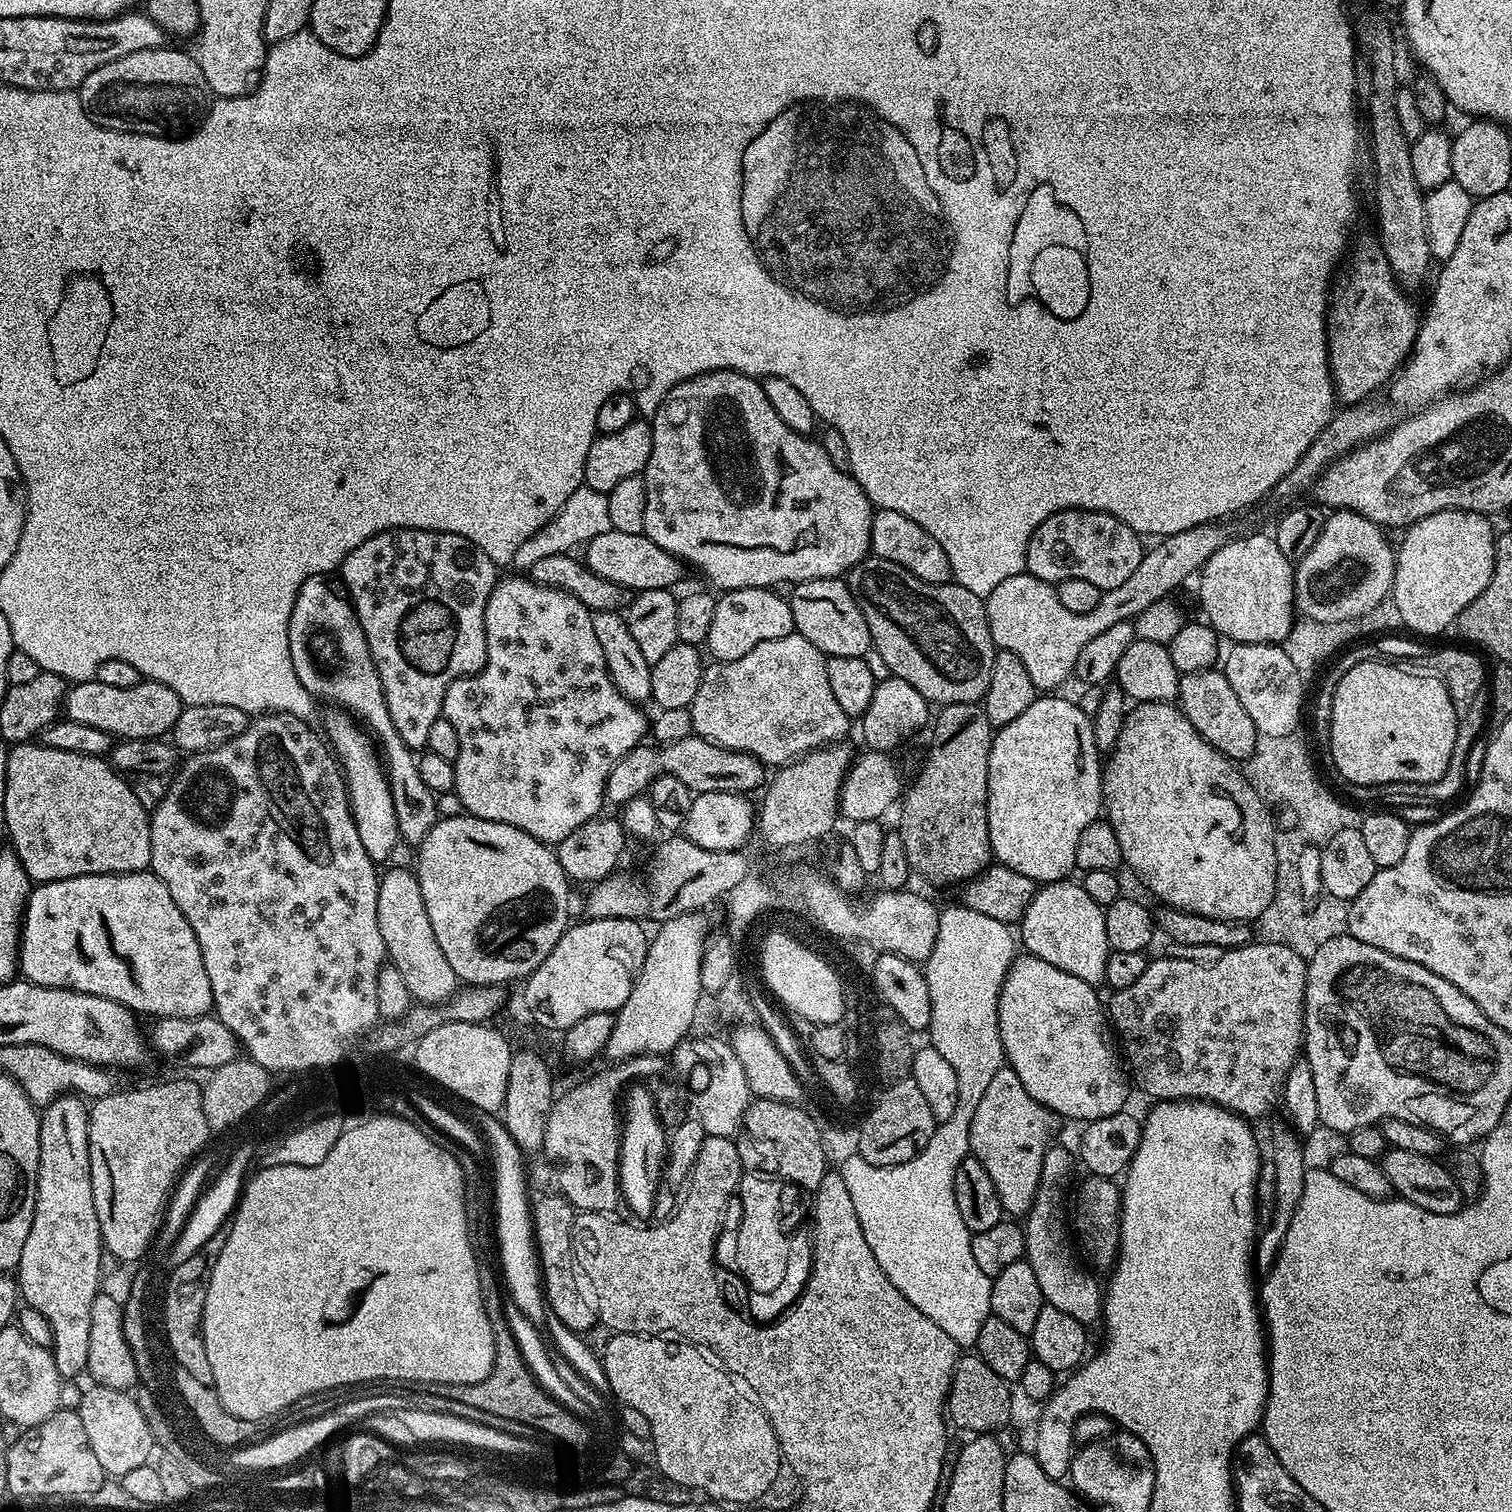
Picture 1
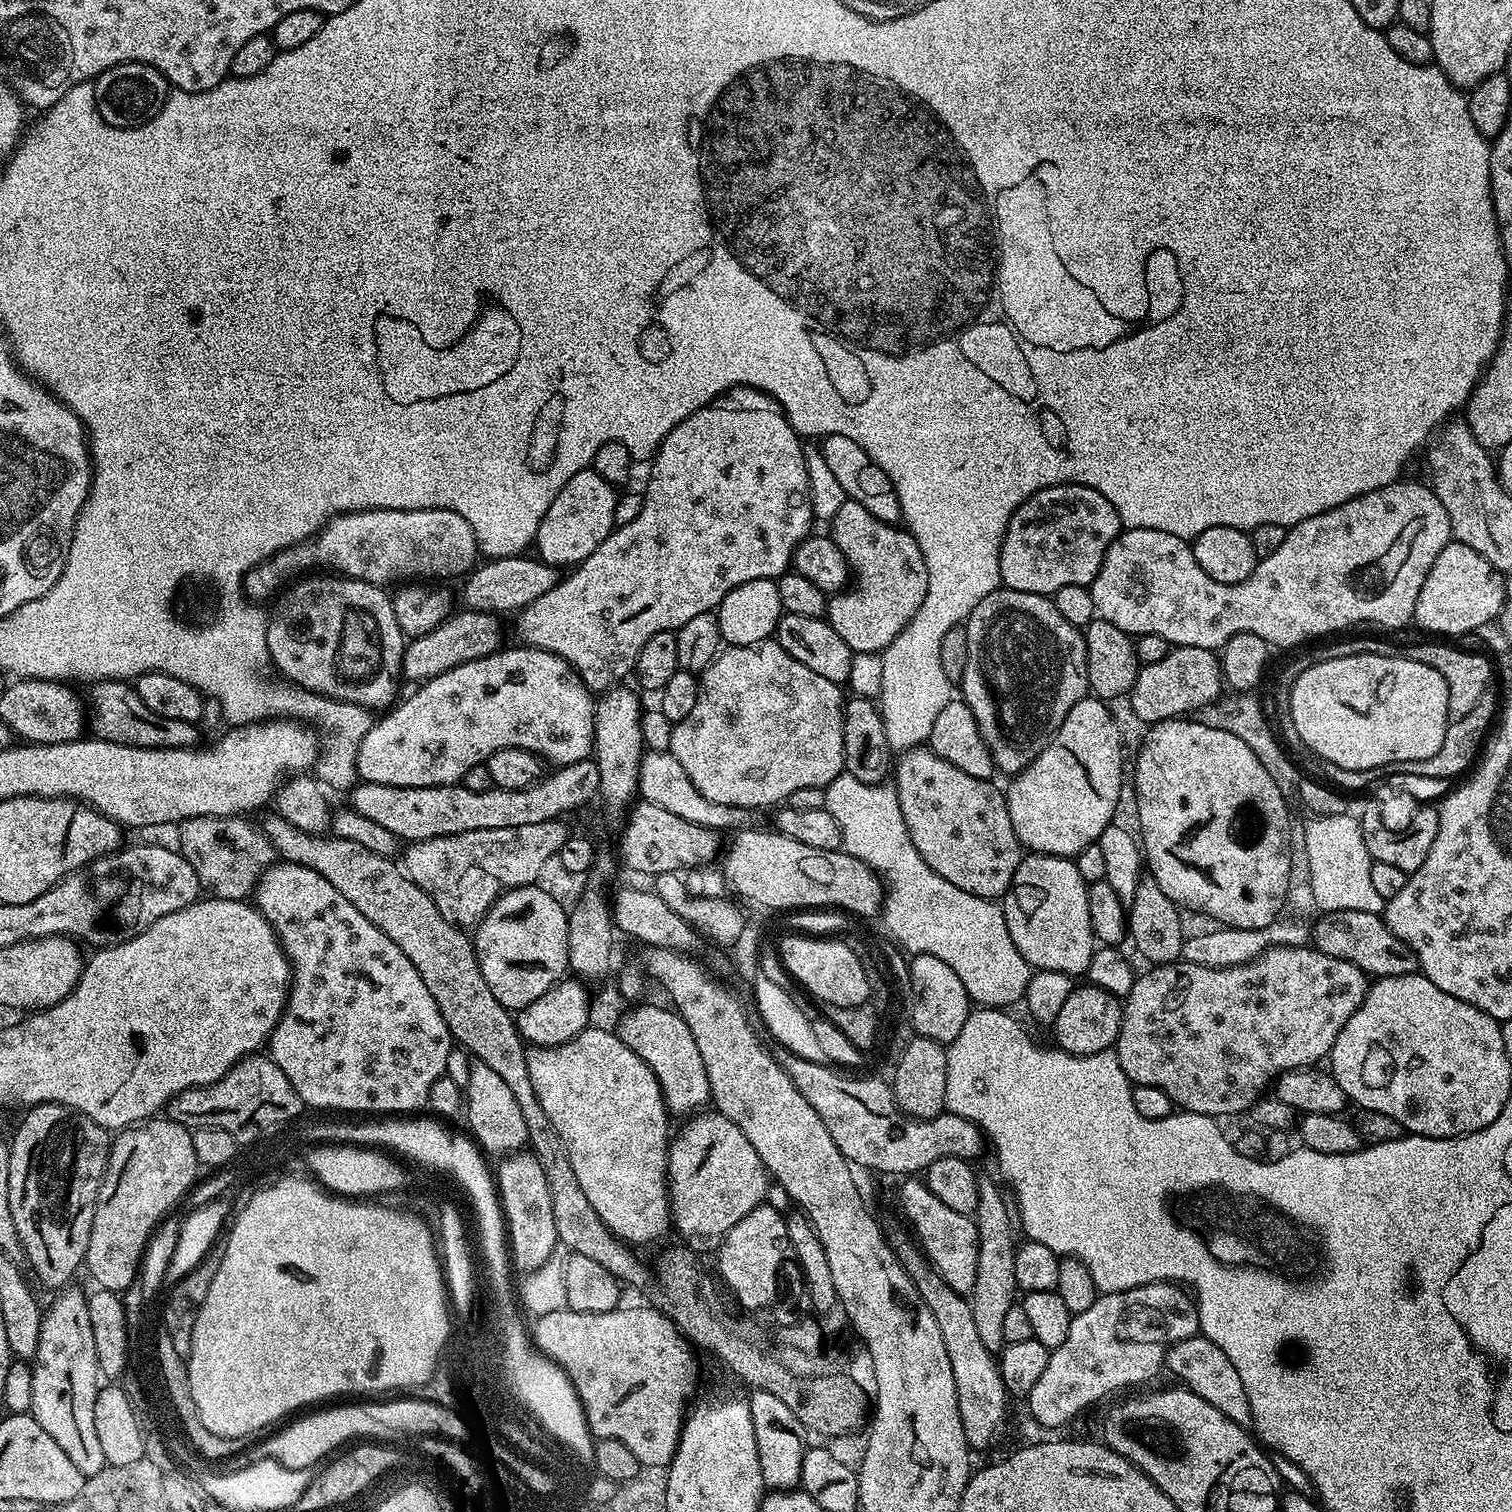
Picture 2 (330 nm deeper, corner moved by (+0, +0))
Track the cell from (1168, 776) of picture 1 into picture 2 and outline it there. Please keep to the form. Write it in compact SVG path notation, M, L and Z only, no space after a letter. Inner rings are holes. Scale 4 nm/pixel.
M1173 718L1151 725L1145 731L1136 756L1136 804L1134 810L1140 816L1139 839L1142 841L1142 855L1146 861L1147 871L1162 886L1162 894L1170 898L1176 907L1189 912L1210 914L1225 928L1265 928L1274 923L1285 910L1288 899L1287 884L1290 878L1291 854L1289 836L1294 823L1288 817L1289 801L1278 790L1277 783L1270 778L1269 772L1262 766L1254 751L1246 742L1232 733L1202 725L1195 718Z

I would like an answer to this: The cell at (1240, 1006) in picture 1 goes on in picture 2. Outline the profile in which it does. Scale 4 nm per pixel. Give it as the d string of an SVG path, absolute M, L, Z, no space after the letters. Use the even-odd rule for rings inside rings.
M1273 946L1267 948L1261 956L1256 956L1250 962L1230 966L1229 968L1211 968L1201 964L1191 964L1181 959L1175 964L1158 964L1147 969L1149 972L1140 972L1134 986L1128 995L1123 997L1124 1017L1120 1033L1114 1045L1114 1051L1122 1070L1127 1074L1133 1085L1158 1086L1158 1090L1166 1090L1170 1094L1173 1105L1186 1112L1197 1112L1203 1116L1221 1118L1220 1116L1236 1116L1239 1112L1247 1113L1257 1100L1269 1091L1270 1085L1276 1077L1295 1068L1310 1068L1319 1065L1320 1059L1327 1057L1332 1051L1334 1042L1346 1026L1350 1014L1358 1010L1368 992L1370 977L1354 962L1346 962L1342 958L1334 958L1322 954L1315 946L1301 946L1299 948L1285 948Z

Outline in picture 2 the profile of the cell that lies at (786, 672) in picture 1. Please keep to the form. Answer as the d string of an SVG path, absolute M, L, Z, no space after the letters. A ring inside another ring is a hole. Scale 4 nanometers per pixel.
M769 638L741 648L725 647L716 657L716 661L699 677L699 682L698 702L694 702L694 710L690 710L690 714L686 714L686 718L682 718L672 726L670 751L674 758L678 758L678 762L682 762L682 770L686 770L690 782L694 782L694 786L698 786L698 794L702 794L702 798L710 798L710 802L722 802L722 806L749 810L768 808L771 804L780 806L787 801L790 794L794 794L794 790L803 790L805 786L818 786L825 789L834 778L838 778L844 772L844 706L846 696L840 693L843 692L841 685L830 682L827 678L822 678L822 674L814 674L814 670L802 666L802 662L798 662L798 658L790 658L790 654L786 654L786 650L782 650L782 646L777 644L775 639Z

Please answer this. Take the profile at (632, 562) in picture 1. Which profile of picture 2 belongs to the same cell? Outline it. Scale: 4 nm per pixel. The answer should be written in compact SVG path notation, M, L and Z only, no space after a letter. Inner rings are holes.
M528 554L497 556L485 559L479 566L473 568L463 581L465 582L463 607L473 612L516 614L520 609L530 606L530 602L542 598L546 590L554 590L554 586L562 579L561 573L556 573L559 571L553 565L529 556Z

